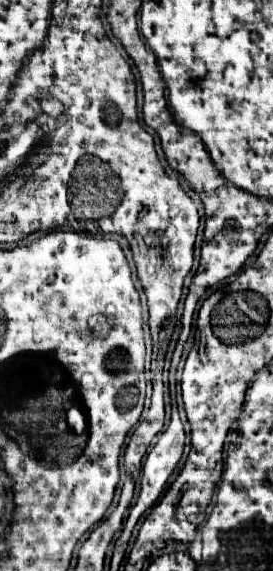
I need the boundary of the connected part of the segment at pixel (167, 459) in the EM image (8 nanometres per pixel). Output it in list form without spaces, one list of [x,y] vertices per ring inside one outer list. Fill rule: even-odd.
[[[172,402],[172,418],[170,418],[170,424],[168,428],[160,434],[156,446],[148,452],[146,456],[146,462],[144,462],[144,478],[142,478],[142,490],[140,490],[140,496],[138,496],[138,502],[132,506],[130,510],[130,516],[124,524],[124,530],[120,534],[120,540],[118,540],[118,546],[126,546],[128,544],[128,538],[130,538],[130,532],[134,528],[134,524],[138,522],[138,518],[158,500],[166,480],[170,478],[170,474],[174,472],[176,464],[180,462],[180,456],[182,456],[182,448],[184,448],[184,428],[182,428],[182,422],[180,422],[180,416],[178,416],[178,408],[176,408],[176,402]]]

